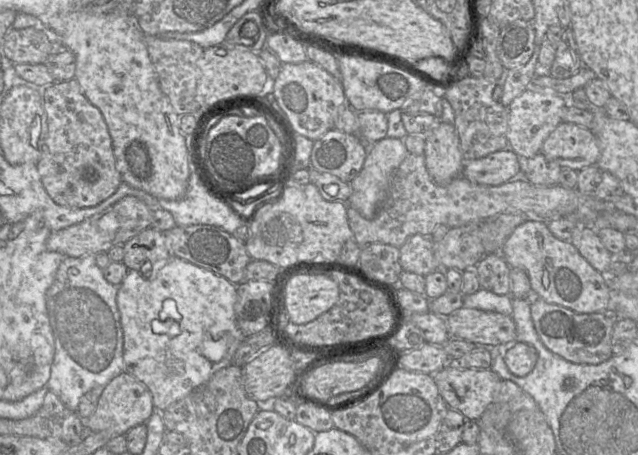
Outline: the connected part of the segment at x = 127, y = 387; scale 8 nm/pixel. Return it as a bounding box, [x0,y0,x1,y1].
[84,370,154,435]

